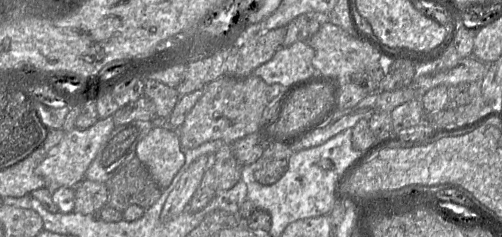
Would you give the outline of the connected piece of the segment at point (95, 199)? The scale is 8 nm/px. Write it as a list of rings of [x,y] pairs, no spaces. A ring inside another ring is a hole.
[[[83,179],[75,188],[74,211],[96,215],[108,204],[109,192],[106,183]]]

